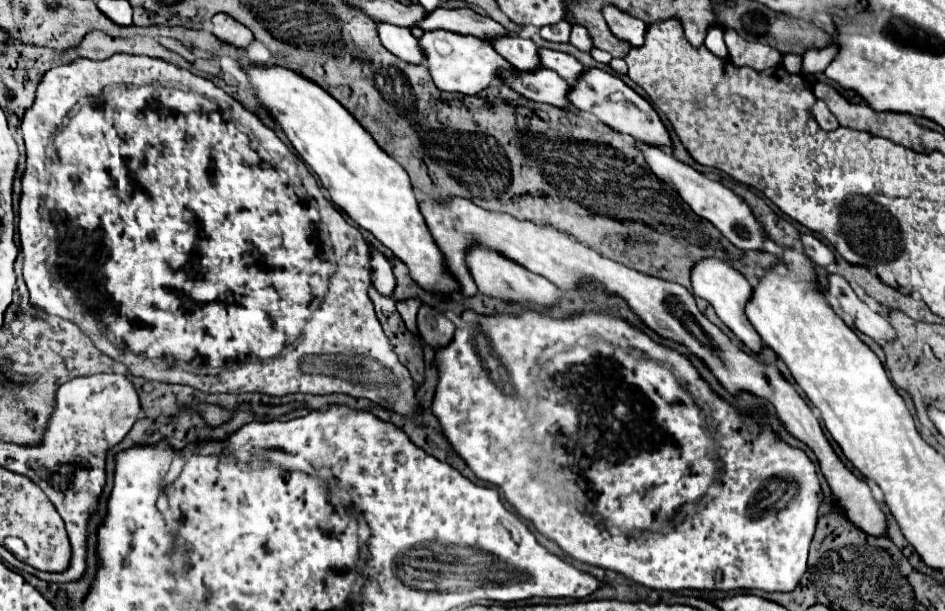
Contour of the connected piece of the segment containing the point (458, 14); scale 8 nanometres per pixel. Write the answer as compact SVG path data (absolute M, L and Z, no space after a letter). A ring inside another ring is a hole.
M438 7L432 13L428 13L416 27L424 31L432 29L446 29L446 31L456 31L464 35L476 35L480 39L488 39L488 35L500 35L506 33L506 29L492 21L490 17L482 17L472 9L446 9Z

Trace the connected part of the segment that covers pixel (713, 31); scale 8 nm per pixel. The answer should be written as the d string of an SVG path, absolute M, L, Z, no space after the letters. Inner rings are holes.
M710 25L708 27L708 33L706 33L706 39L704 39L704 45L714 53L714 55L720 55L720 57L728 57L728 49L726 49L726 43L724 43L724 27L720 25Z

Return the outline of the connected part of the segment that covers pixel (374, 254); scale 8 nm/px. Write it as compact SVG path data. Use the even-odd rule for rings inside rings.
M370 245L370 265L372 265L372 285L382 293L382 295L392 295L392 289L396 285L392 267L388 259Z

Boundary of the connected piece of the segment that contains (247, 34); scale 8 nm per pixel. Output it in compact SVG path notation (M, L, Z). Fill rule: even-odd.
M226 13L214 15L212 23L214 23L214 35L222 41L228 41L228 43L236 45L236 47L248 47L254 41L252 31Z

